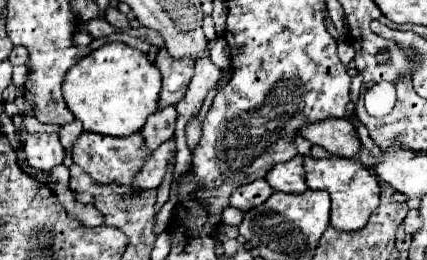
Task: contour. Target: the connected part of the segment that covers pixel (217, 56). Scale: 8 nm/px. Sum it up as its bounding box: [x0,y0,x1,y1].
[211,38,231,68]

